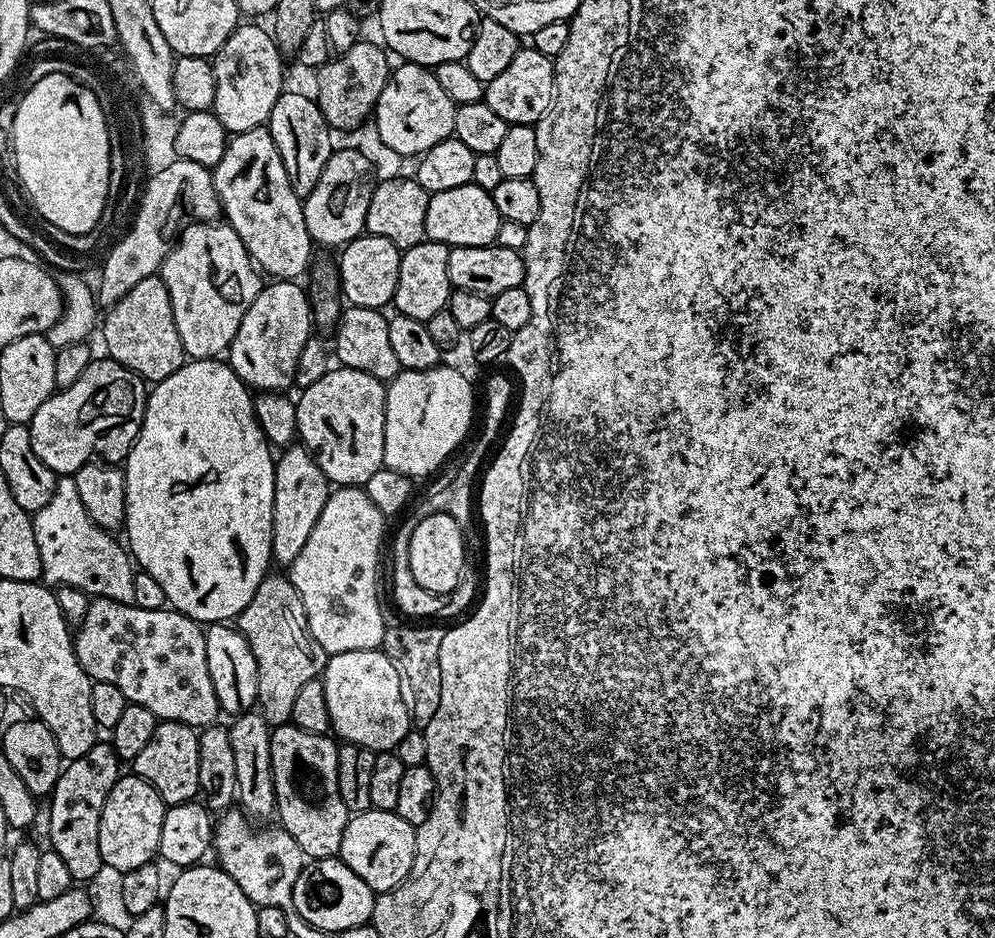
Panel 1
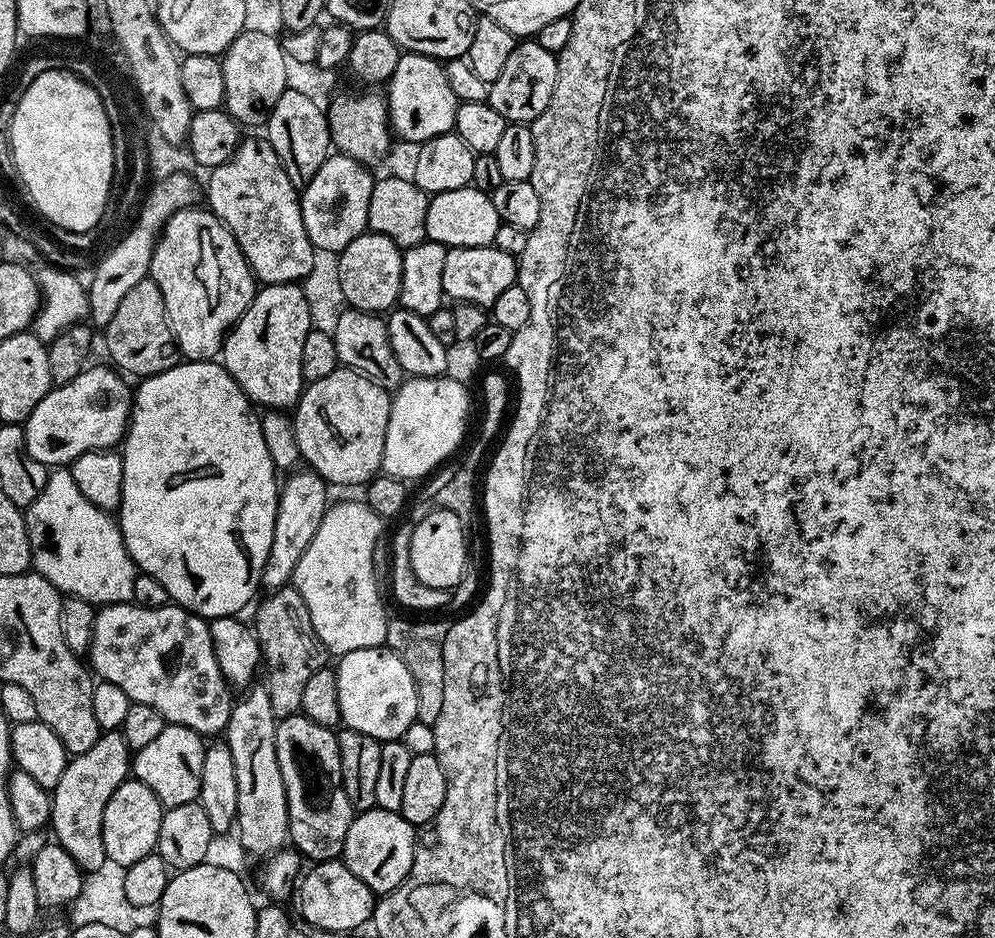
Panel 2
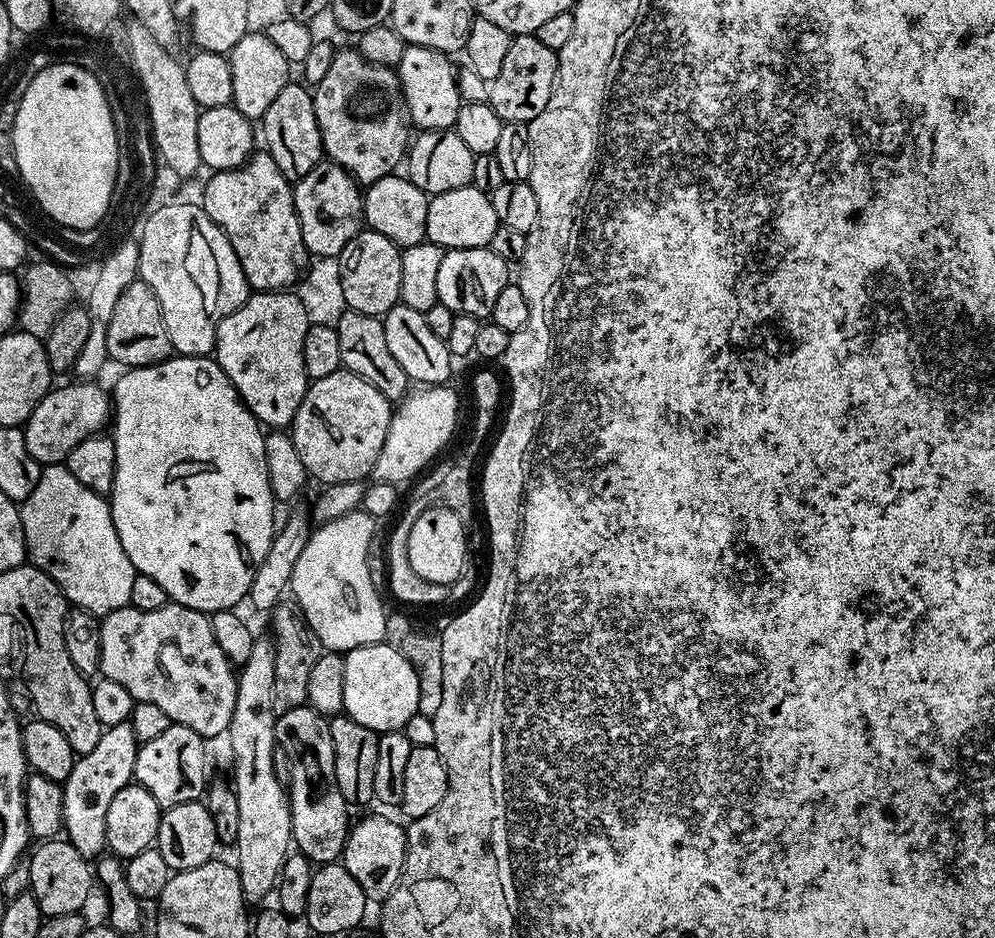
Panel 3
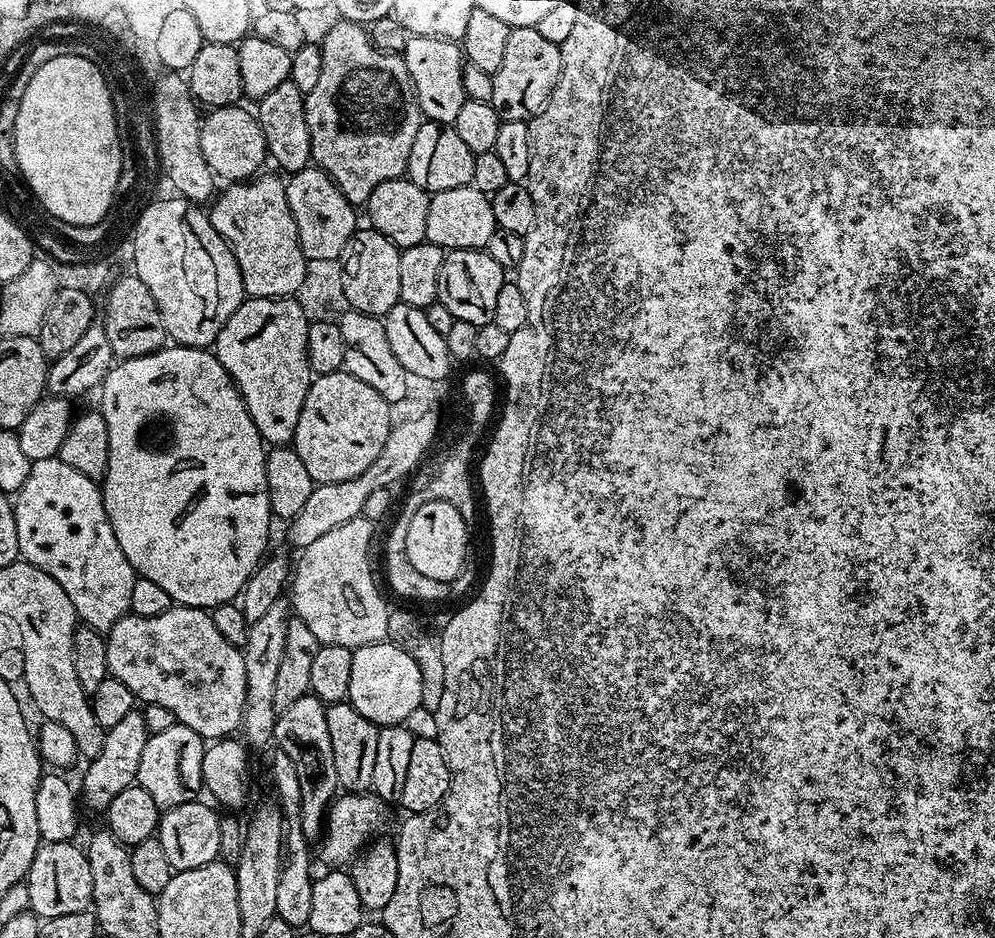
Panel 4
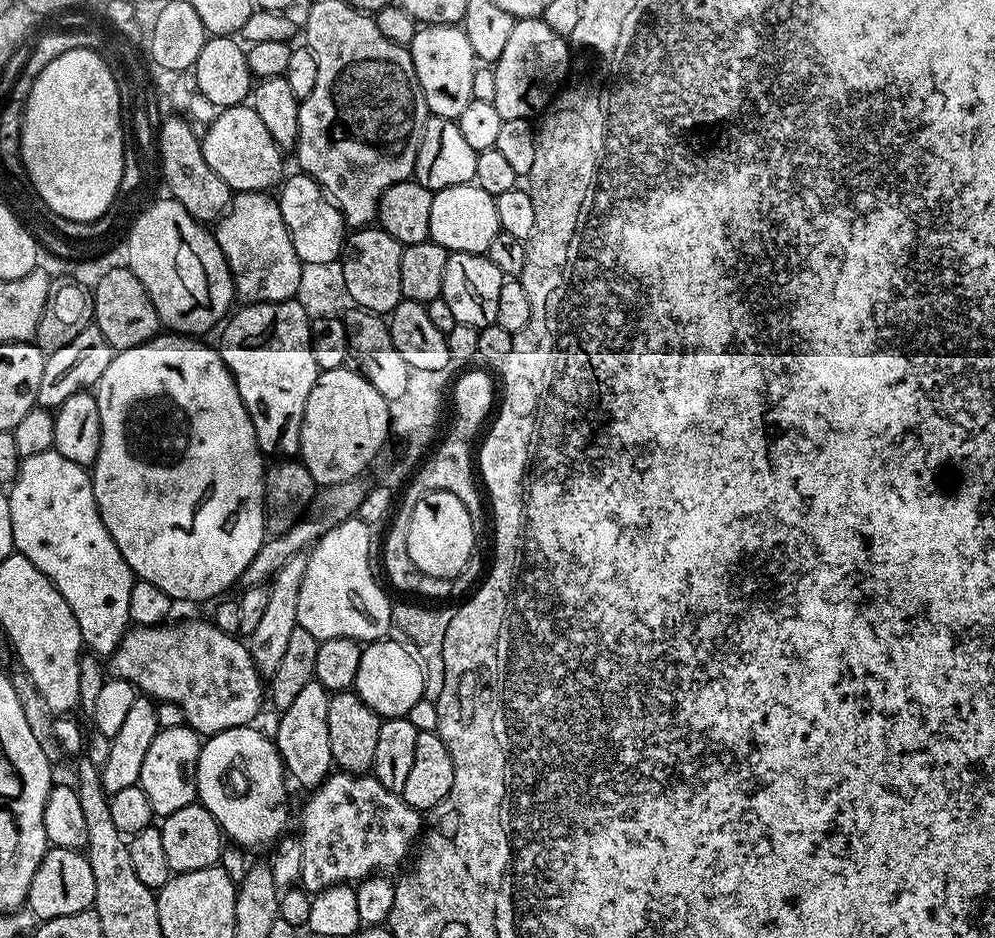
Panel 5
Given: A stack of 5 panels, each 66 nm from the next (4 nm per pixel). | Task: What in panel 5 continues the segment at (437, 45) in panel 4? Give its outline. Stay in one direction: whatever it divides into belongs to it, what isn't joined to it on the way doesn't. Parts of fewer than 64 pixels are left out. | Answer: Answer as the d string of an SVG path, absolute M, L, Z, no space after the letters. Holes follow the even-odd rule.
M430 24L414 34L410 45L414 70L418 74L418 86L426 98L429 113L447 120L459 121L462 110L473 100L471 90L478 61L470 50L470 38L463 27L455 24Z

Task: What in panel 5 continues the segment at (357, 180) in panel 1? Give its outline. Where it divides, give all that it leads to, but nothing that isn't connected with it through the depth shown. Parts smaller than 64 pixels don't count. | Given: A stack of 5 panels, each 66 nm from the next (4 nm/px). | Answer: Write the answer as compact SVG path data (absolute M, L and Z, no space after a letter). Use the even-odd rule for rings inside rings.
M303 174L295 175L289 175L279 185L278 199L282 210L282 222L286 222L290 242L294 242L294 250L301 264L339 261L346 243L344 215L329 200L318 182Z

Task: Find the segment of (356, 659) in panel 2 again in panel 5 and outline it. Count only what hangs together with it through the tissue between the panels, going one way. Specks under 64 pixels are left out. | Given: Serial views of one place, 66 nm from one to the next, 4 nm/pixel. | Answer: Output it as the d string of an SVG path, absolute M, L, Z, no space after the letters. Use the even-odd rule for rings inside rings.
M390 638L373 640L364 648L362 662L358 662L358 678L354 691L382 718L393 716L407 717L408 711L416 702L424 699L422 666L404 647L398 646Z

